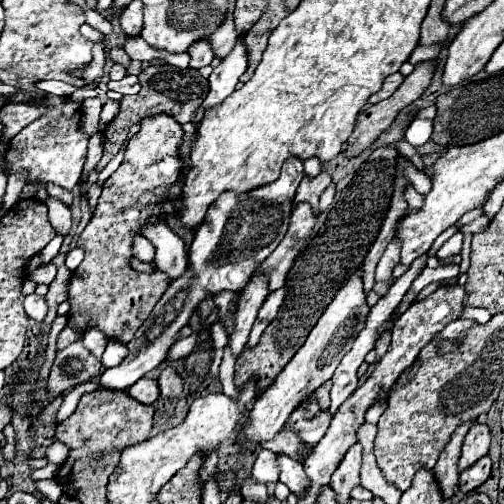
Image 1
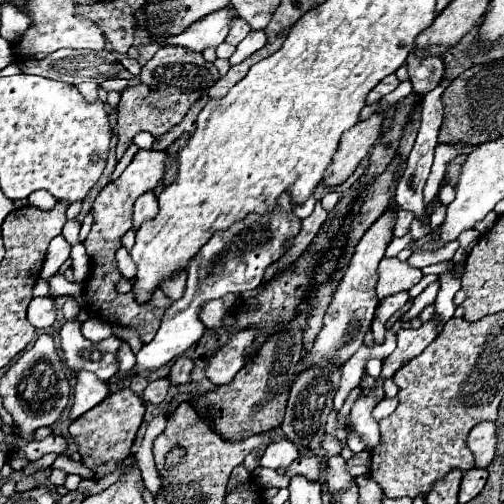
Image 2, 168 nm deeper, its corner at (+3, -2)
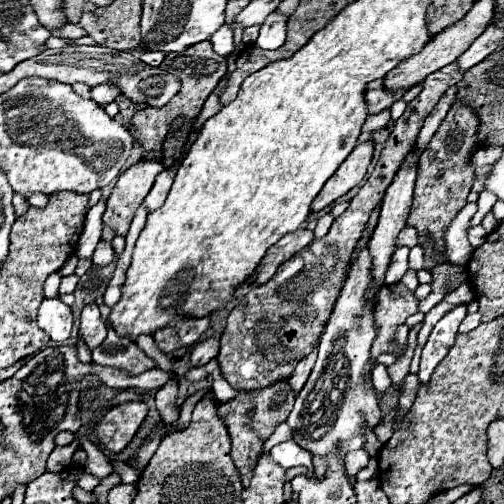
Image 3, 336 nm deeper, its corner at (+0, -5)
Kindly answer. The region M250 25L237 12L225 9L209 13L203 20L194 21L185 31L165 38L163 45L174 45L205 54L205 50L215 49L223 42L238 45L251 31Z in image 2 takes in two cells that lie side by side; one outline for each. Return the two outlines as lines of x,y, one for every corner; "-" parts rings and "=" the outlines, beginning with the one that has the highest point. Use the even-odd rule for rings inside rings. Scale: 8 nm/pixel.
225,9
209,13
178,35
165,38
163,45
174,45
193,53
205,54
205,50
215,49
225,41
233,15
238,16
237,12
227,12
=
232,16
230,20
230,28
228,29
227,37
225,37
225,43
229,45
238,45
247,34
251,31
250,25
243,20
242,17

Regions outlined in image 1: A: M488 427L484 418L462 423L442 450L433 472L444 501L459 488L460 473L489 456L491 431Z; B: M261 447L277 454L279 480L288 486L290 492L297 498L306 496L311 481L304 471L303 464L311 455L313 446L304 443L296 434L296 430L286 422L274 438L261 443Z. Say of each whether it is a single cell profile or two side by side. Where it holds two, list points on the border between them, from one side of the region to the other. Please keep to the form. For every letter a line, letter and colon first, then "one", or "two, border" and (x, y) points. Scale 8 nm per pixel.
A: two, border (476, 421), (467, 431), (461, 444), (458, 459), (458, 469), (460, 472)
B: two, border (277, 454), (287, 454), (302, 464)

